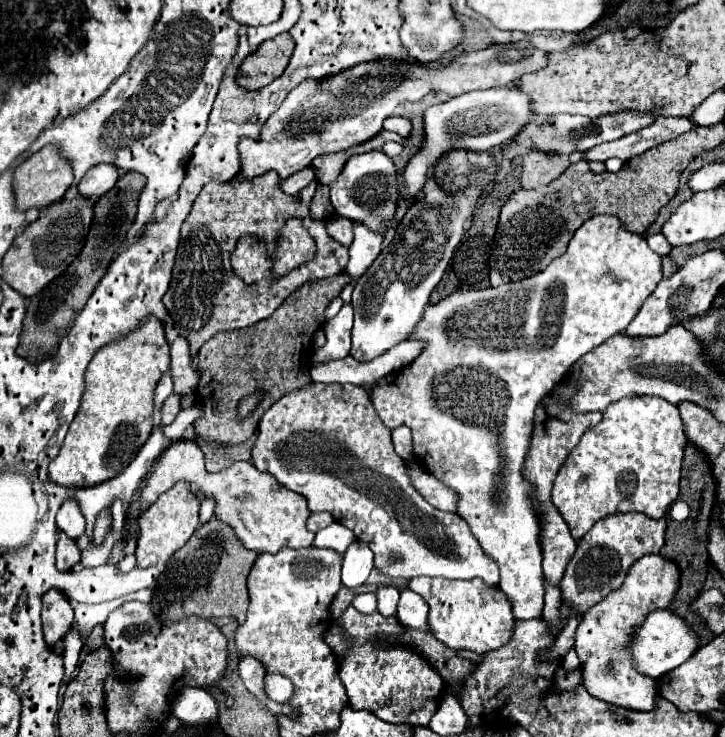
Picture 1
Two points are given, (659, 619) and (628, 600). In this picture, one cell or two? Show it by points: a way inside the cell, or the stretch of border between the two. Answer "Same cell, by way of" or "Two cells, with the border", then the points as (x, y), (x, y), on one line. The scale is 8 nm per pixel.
Two cells, with the border (639, 670), (633, 665), (632, 638), (650, 612), (657, 609), (669, 609)

